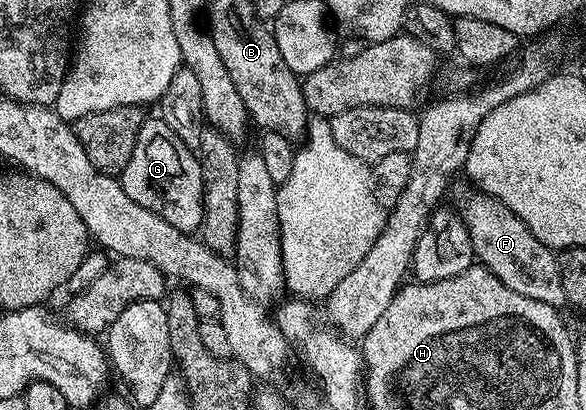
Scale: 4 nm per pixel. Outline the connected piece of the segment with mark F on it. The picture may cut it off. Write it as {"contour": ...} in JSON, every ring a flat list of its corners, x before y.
{"contour":[[464,182,452,184,451,203,466,223,476,262,495,273,507,289,515,289,515,293,523,293,523,297,535,297,535,301,543,301,552,307,564,308,566,302,563,281,559,281,558,252,543,245,543,241,527,229,525,222,514,211,507,209,507,205,503,205,503,201,491,197,472,182]]}

